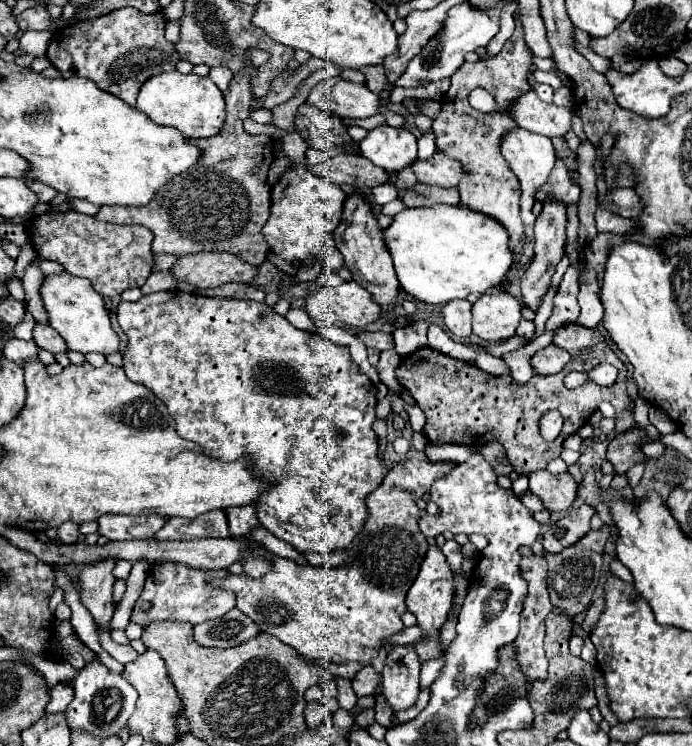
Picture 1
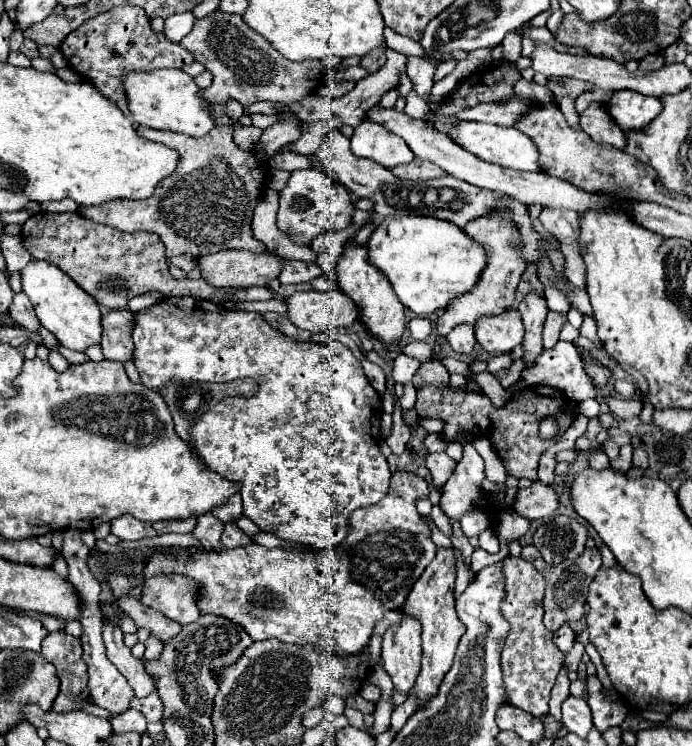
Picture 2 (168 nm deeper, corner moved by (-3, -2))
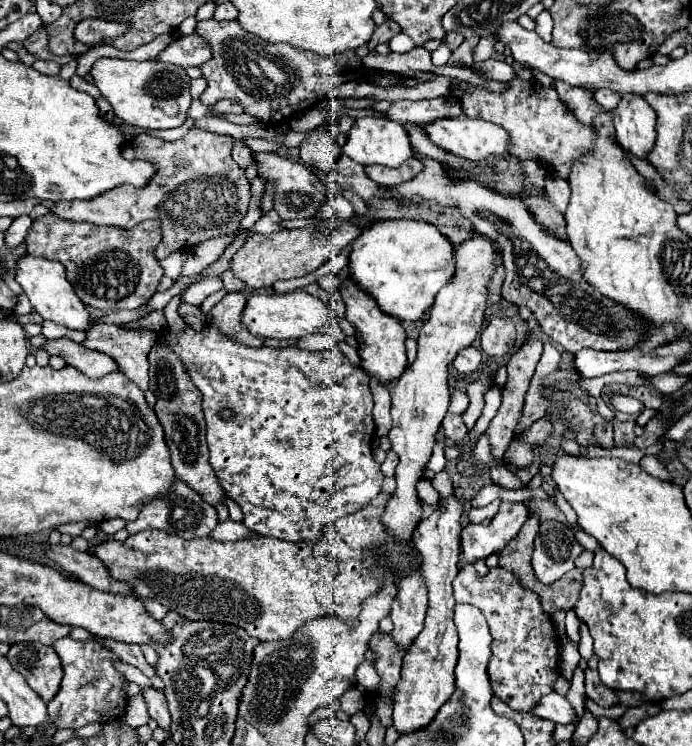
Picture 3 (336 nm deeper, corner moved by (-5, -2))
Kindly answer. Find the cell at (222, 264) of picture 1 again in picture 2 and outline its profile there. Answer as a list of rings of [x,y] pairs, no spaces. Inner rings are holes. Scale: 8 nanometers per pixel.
[[[221,250],[217,254],[209,254],[199,258],[197,262],[201,266],[203,278],[217,288],[251,288],[251,286],[267,286],[271,280],[275,280],[281,270],[285,260],[279,258],[273,252],[265,252],[265,254],[257,254],[257,252],[249,252],[249,250]]]

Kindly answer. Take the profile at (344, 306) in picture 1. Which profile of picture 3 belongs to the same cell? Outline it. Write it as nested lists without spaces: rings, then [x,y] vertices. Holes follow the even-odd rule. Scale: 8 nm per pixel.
[[[295,290],[289,294],[269,294],[269,296],[251,296],[247,300],[243,312],[243,324],[257,336],[263,338],[303,338],[315,332],[321,332],[325,326],[331,326],[335,312],[317,296],[307,294],[303,290]]]

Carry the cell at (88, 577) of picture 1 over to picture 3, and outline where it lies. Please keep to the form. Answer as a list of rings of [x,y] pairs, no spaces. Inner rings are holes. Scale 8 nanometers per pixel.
[[[149,686],[149,688],[143,688],[143,690],[141,690],[141,696],[143,696],[145,702],[147,702],[149,716],[151,716],[161,728],[169,730],[171,716],[169,716],[169,710],[167,710],[167,700],[165,700],[163,690],[157,690],[157,688]]]

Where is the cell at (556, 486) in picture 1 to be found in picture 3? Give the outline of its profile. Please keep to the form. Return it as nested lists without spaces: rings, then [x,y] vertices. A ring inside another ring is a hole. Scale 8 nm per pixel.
[[[501,502],[499,512],[489,526],[467,524],[461,532],[463,564],[471,564],[479,558],[487,558],[495,550],[503,550],[509,540],[521,530],[529,516],[529,506],[525,502]]]

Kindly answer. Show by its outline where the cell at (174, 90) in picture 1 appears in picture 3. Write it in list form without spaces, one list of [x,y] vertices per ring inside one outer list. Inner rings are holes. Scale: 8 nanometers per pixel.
[[[99,58],[93,64],[91,74],[95,78],[95,86],[101,90],[101,96],[107,98],[115,114],[131,126],[139,126],[145,130],[167,130],[181,126],[187,118],[191,104],[191,78],[179,66],[155,60],[131,62],[119,58]]]

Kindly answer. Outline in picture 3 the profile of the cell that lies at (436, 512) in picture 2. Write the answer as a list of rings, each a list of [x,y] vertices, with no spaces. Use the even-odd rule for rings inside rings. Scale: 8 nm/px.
[[[426,478],[421,479],[416,485],[418,496],[424,503],[437,506],[439,504],[440,495],[434,488],[430,487],[432,487],[431,480]]]

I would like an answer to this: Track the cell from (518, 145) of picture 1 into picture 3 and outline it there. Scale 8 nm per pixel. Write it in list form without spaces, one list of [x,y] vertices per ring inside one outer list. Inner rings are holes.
[[[443,118],[439,122],[431,122],[423,126],[431,138],[435,138],[435,144],[443,146],[443,150],[449,150],[461,158],[467,160],[487,160],[489,156],[505,156],[509,150],[509,134],[501,126],[495,126],[485,120],[473,120],[473,118]]]

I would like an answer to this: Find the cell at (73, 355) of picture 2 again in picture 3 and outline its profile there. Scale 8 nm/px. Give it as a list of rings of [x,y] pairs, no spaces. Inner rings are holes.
[[[55,338],[55,340],[45,340],[43,346],[39,346],[41,350],[45,350],[47,354],[57,354],[61,356],[67,364],[79,368],[83,374],[87,374],[89,378],[101,378],[103,374],[109,374],[111,370],[119,370],[115,366],[115,360],[109,358],[103,352],[85,348],[69,338]]]

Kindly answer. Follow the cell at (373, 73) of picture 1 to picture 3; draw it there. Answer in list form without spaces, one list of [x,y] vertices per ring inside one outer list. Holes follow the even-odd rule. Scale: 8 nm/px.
[[[385,22],[385,24],[381,24],[381,26],[377,26],[375,28],[375,34],[373,34],[373,38],[371,38],[371,42],[367,44],[367,48],[371,50],[371,52],[375,52],[375,48],[379,46],[379,44],[383,44],[383,42],[389,42],[393,36],[397,36],[399,34],[399,26],[395,26],[395,22]]]

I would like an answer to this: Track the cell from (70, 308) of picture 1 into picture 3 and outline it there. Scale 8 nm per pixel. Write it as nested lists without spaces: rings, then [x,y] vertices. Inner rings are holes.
[[[25,254],[17,260],[17,282],[25,290],[25,294],[31,300],[33,310],[43,318],[51,320],[59,326],[65,326],[69,330],[83,330],[87,332],[91,328],[91,314],[89,308],[77,298],[73,286],[67,282],[67,272],[61,262],[35,258],[31,254]]]

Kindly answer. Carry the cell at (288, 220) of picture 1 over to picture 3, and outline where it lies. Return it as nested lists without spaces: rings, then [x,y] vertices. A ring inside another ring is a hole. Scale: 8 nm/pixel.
[[[275,152],[267,154],[255,154],[255,160],[259,162],[259,174],[265,180],[275,182],[275,210],[283,220],[295,220],[295,218],[311,218],[315,216],[325,204],[327,204],[327,182],[321,180],[311,168],[291,162],[287,158],[277,156]]]

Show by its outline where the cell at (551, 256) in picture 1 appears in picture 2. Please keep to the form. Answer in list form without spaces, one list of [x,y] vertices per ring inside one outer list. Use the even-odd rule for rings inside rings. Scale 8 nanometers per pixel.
[[[537,292],[527,294],[517,310],[519,310],[519,314],[523,318],[523,326],[525,326],[525,338],[521,342],[523,362],[525,362],[525,366],[533,366],[533,362],[537,360],[537,354],[541,354],[541,348],[543,348],[541,332],[543,332],[543,324],[545,324],[549,310],[547,310],[545,298],[539,296]]]

